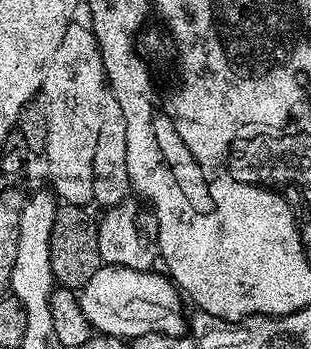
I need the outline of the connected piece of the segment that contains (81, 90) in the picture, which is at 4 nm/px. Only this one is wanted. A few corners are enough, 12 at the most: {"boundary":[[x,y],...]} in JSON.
{"boundary":[[72,21],[43,71],[50,190],[93,200],[103,58]]}

